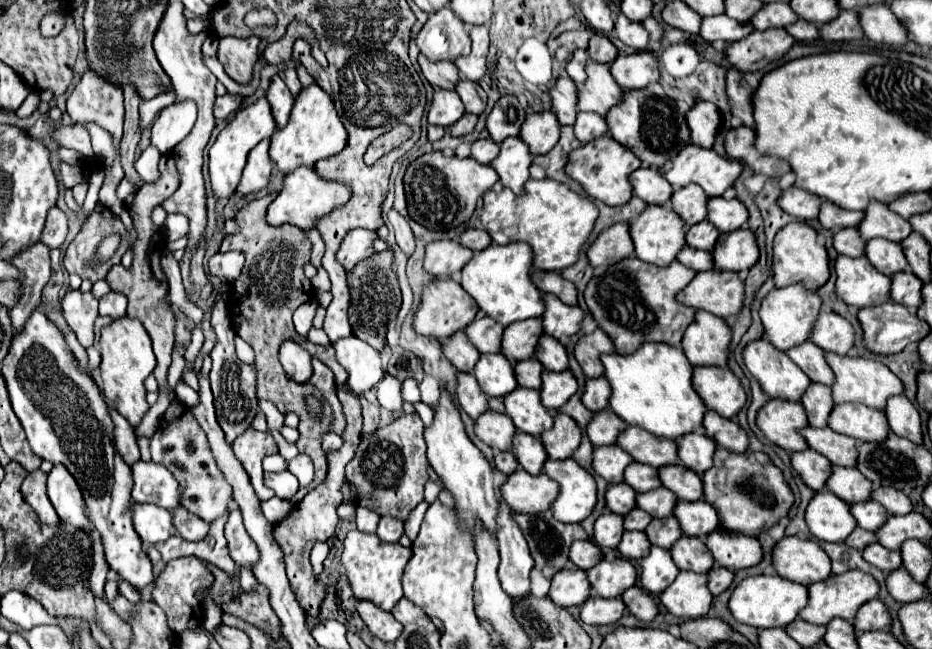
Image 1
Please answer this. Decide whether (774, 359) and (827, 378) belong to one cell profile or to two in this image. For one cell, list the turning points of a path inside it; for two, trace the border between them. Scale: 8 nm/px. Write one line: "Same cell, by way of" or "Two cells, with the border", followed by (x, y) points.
Two cells, with the border (785, 351), (785, 354), (787, 354), (787, 356), (799, 368), (801, 368), (801, 370), (809, 377), (809, 380), (811, 380), (812, 383)

